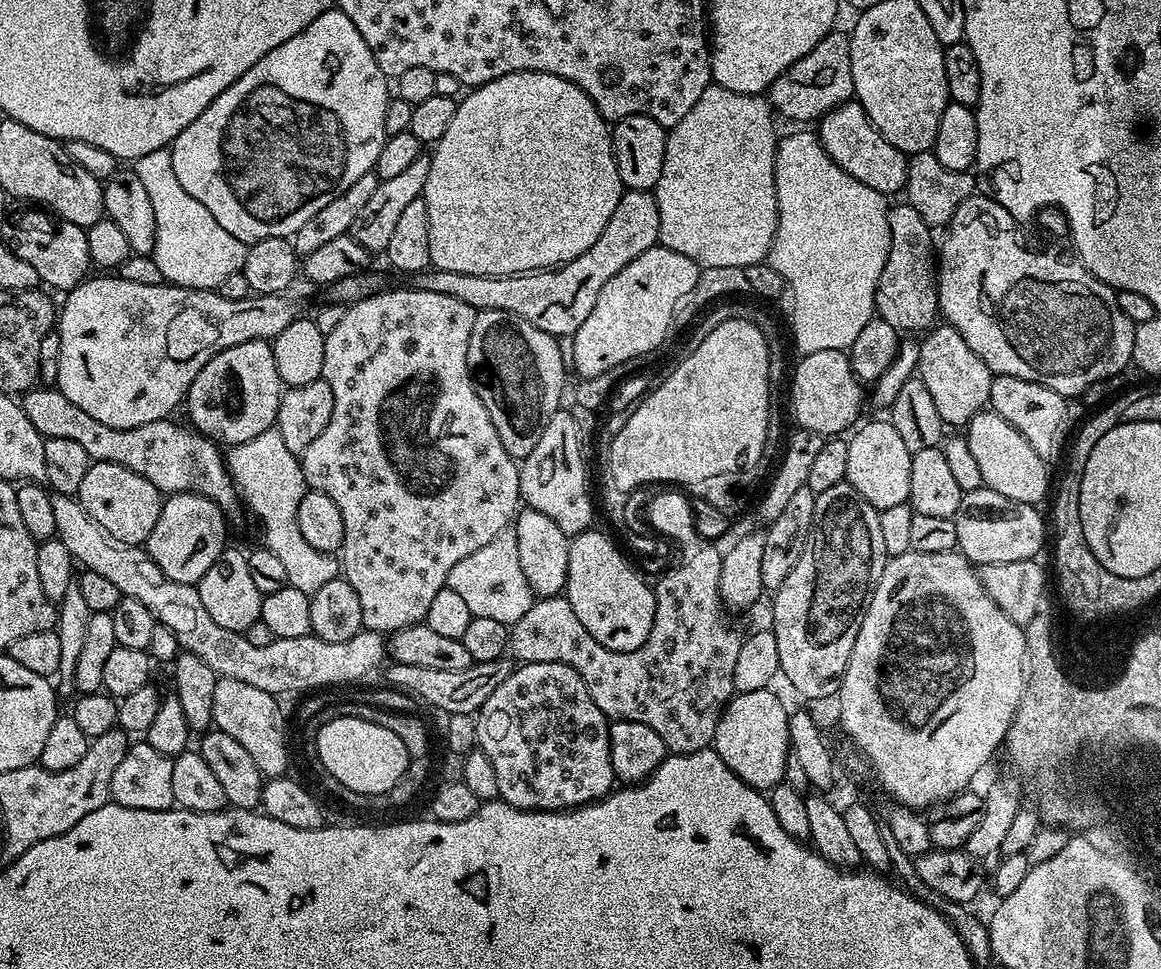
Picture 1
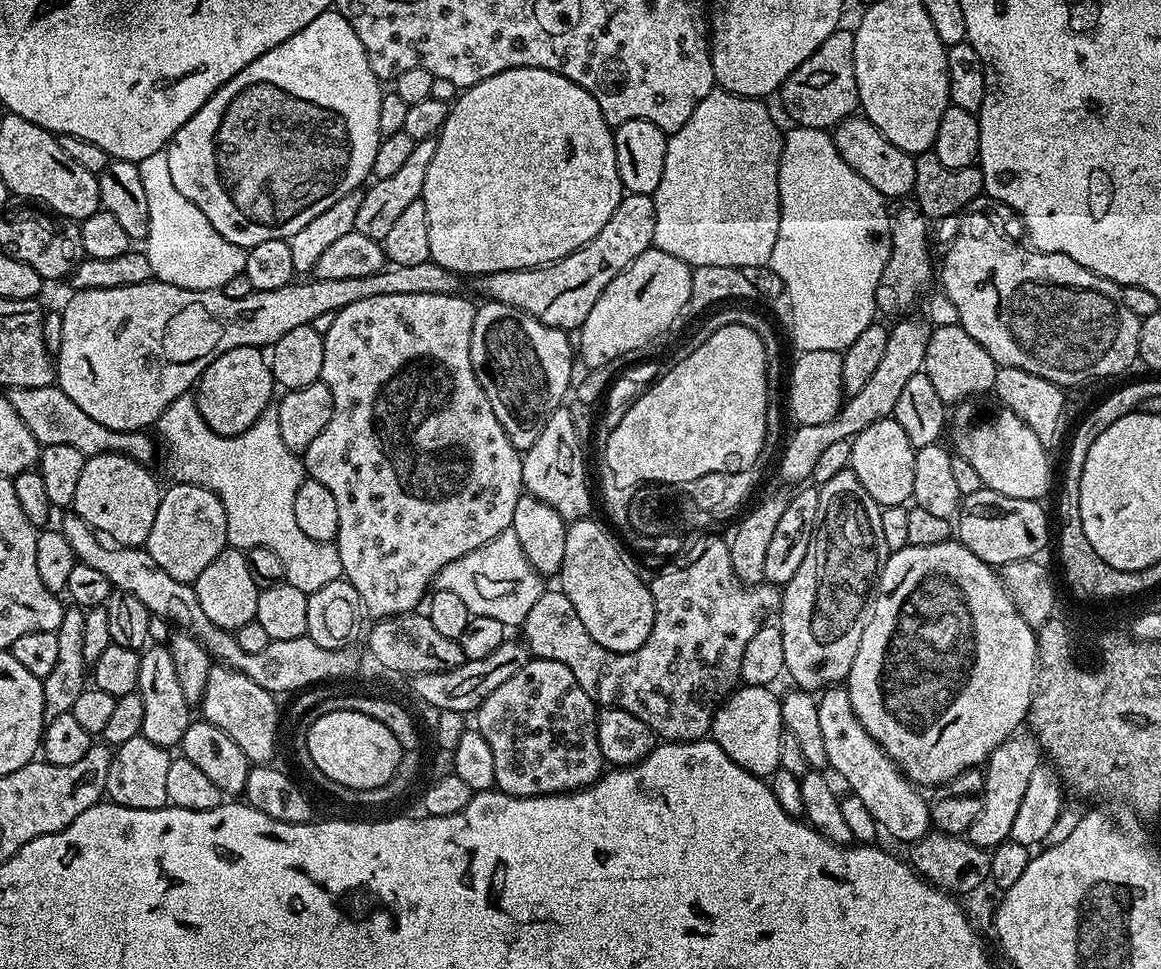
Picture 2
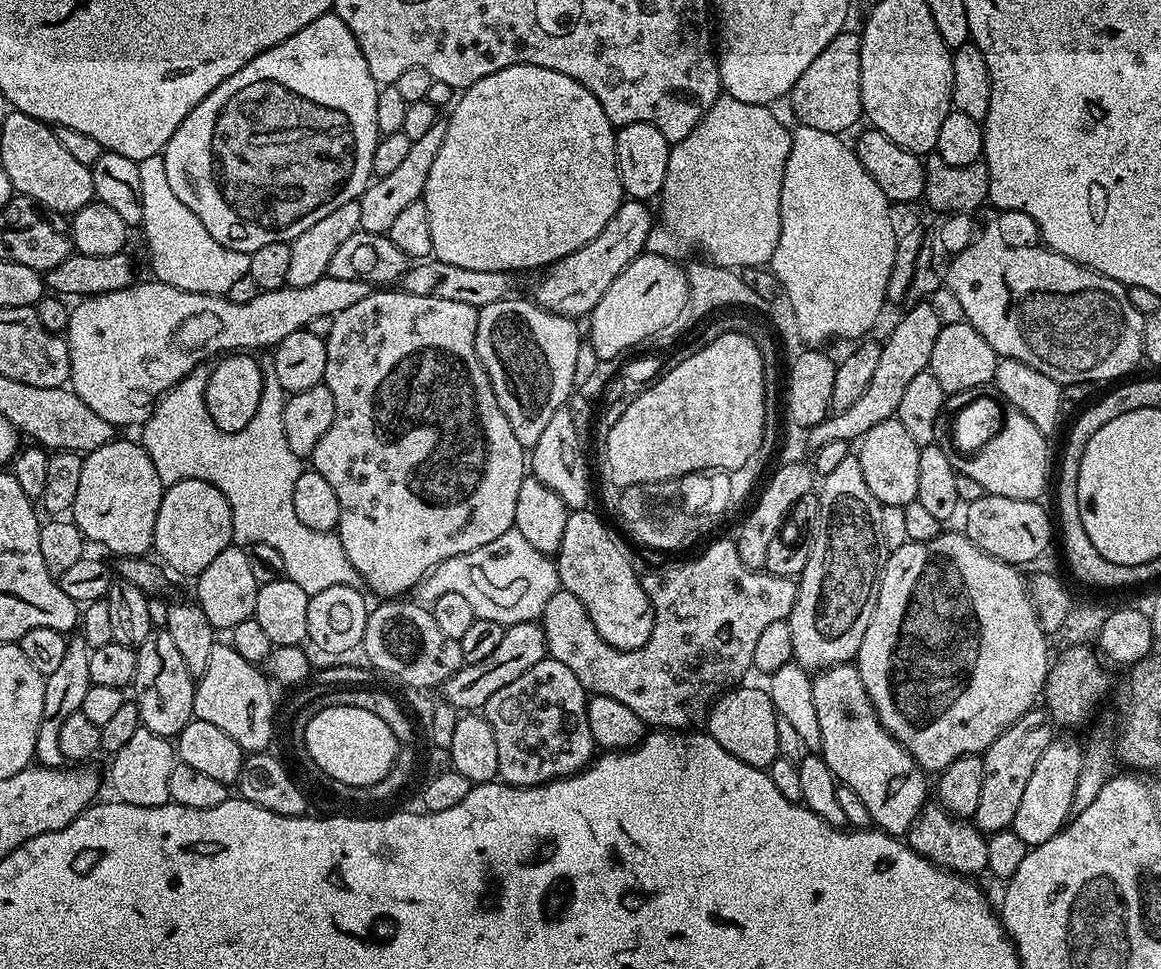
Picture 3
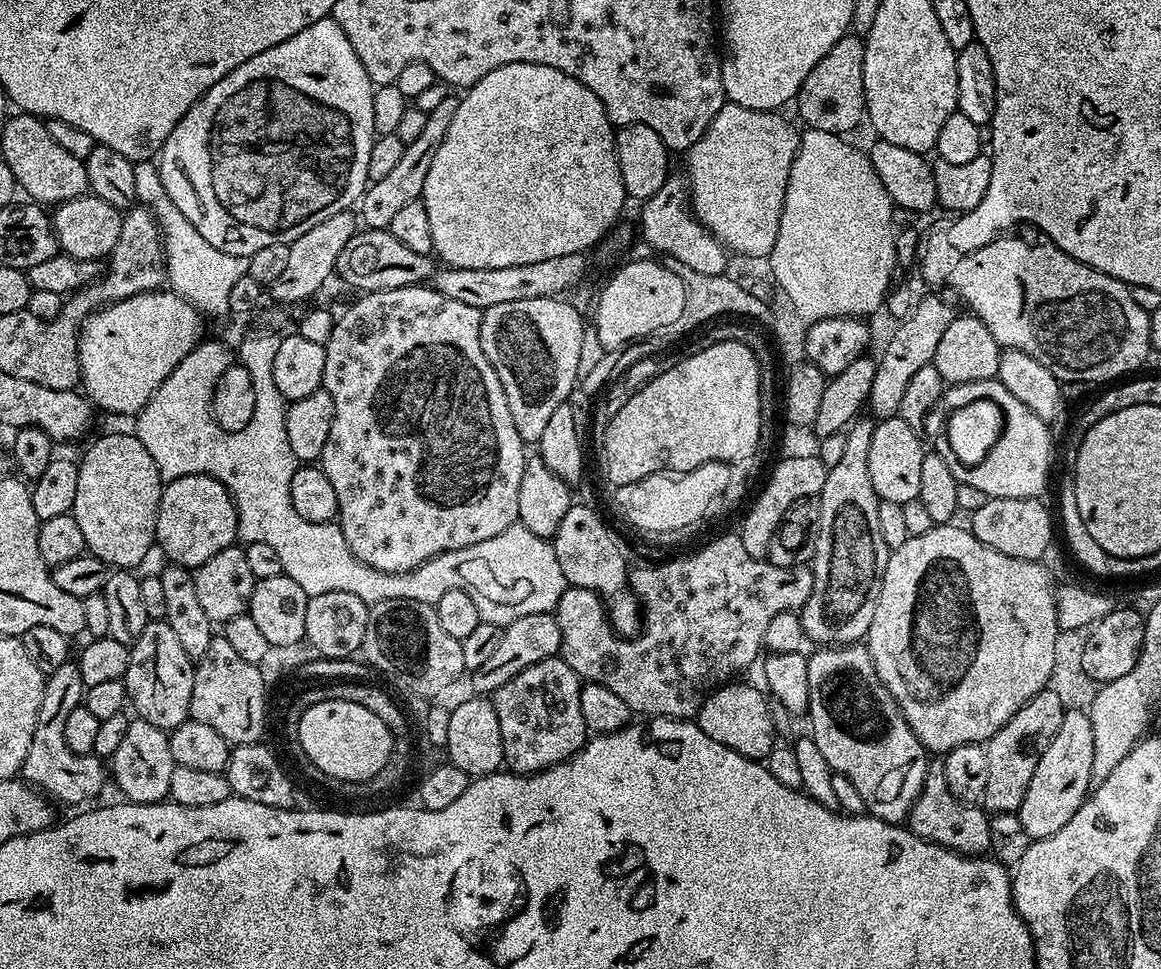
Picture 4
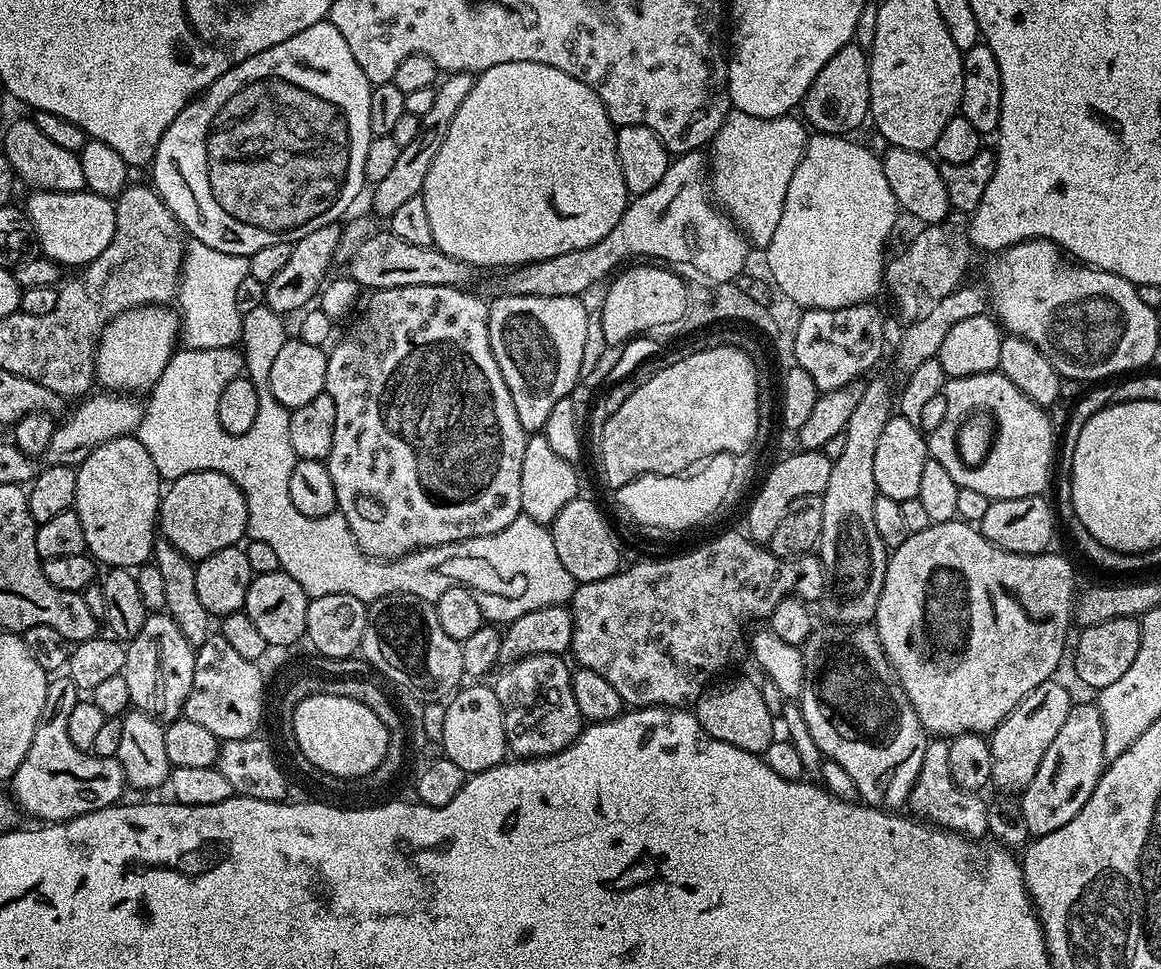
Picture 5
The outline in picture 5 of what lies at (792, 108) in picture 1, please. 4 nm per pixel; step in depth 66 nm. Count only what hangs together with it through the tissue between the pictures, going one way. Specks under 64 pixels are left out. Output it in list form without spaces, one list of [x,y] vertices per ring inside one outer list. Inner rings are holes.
[[[853,42],[842,46],[842,50],[838,50],[838,54],[834,54],[834,58],[818,70],[818,78],[814,78],[808,93],[804,95],[802,116],[817,133],[825,136],[852,134],[863,120],[869,119],[869,98],[868,58],[865,49]]]

